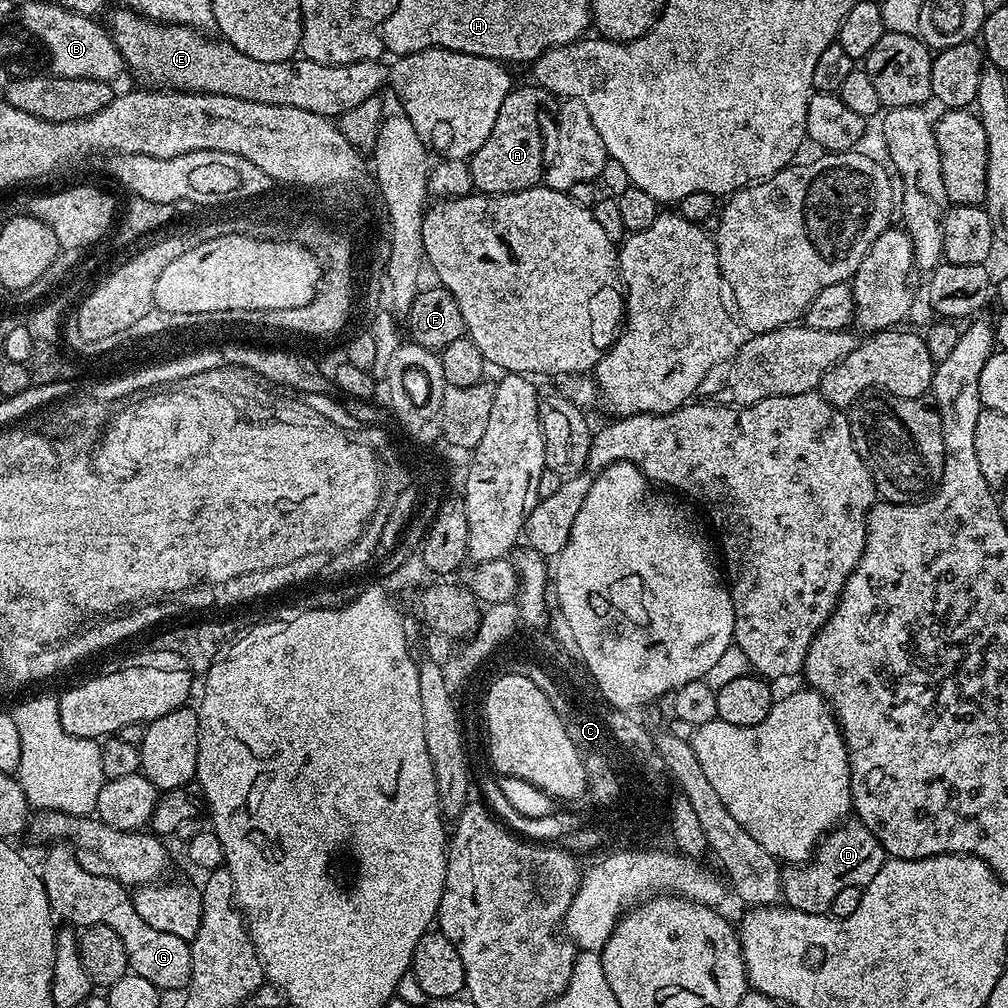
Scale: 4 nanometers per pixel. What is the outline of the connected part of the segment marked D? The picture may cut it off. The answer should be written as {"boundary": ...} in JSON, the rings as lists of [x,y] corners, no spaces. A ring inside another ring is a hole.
{"boundary":[[[841,823],[833,827],[817,843],[807,862],[781,867],[782,900],[787,907],[797,908],[803,912],[827,913],[831,909],[835,896],[838,895],[838,890],[863,889],[864,885],[874,878],[874,874],[878,874],[878,870],[884,865],[886,859],[884,847],[880,845],[878,838],[874,838],[874,834],[865,824],[851,823]]]}

